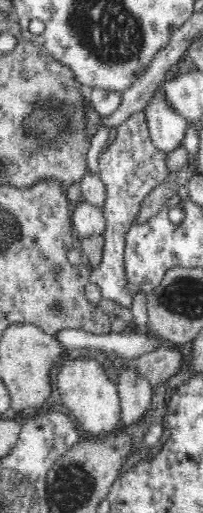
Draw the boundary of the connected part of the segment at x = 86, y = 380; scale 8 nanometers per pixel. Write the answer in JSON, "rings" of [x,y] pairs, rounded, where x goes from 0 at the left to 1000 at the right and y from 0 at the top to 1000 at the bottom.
{"rings":[[[384,700],[315,708],[286,731],[286,762],[305,766],[315,789],[374,813],[399,840],[448,852],[537,848],[596,830],[596,786],[576,752],[532,747],[532,735],[463,700]]]}

